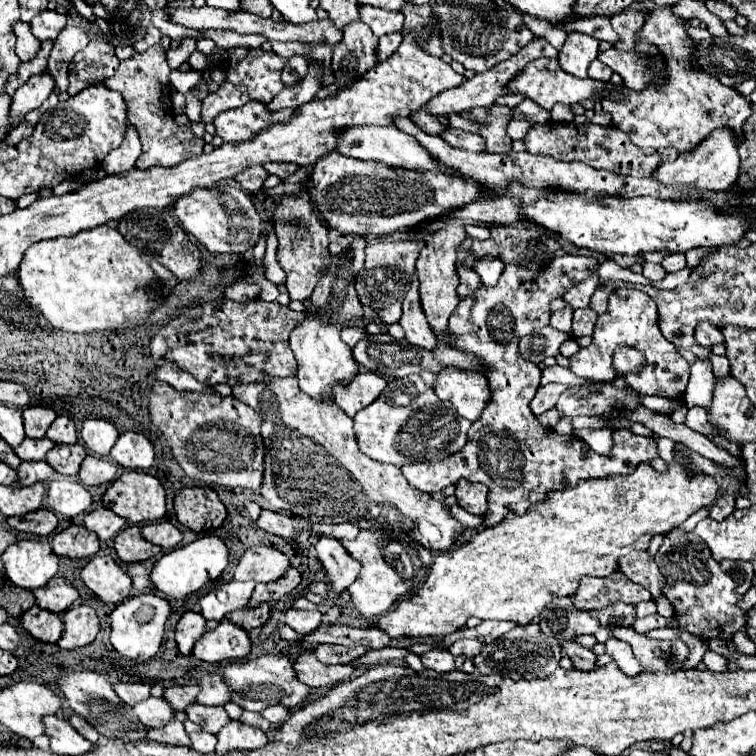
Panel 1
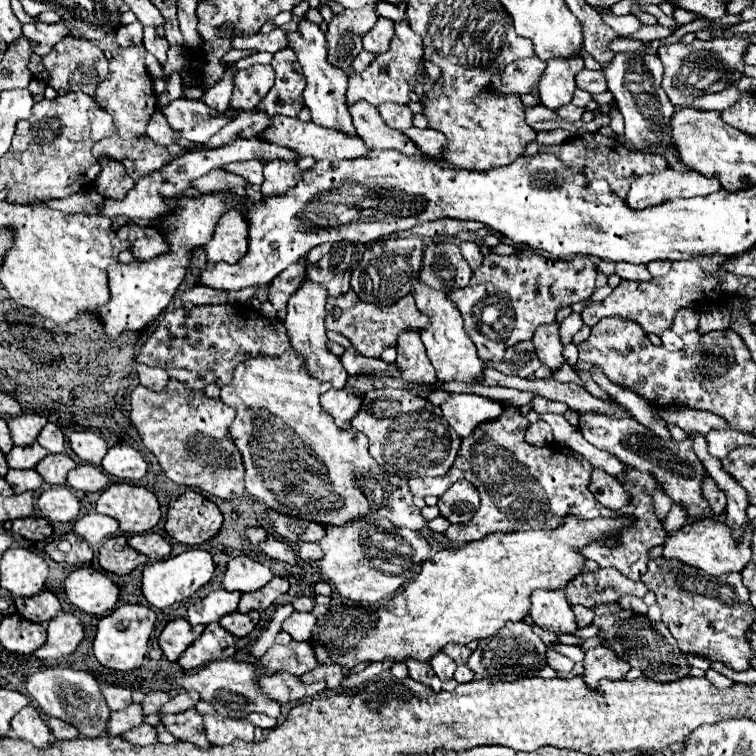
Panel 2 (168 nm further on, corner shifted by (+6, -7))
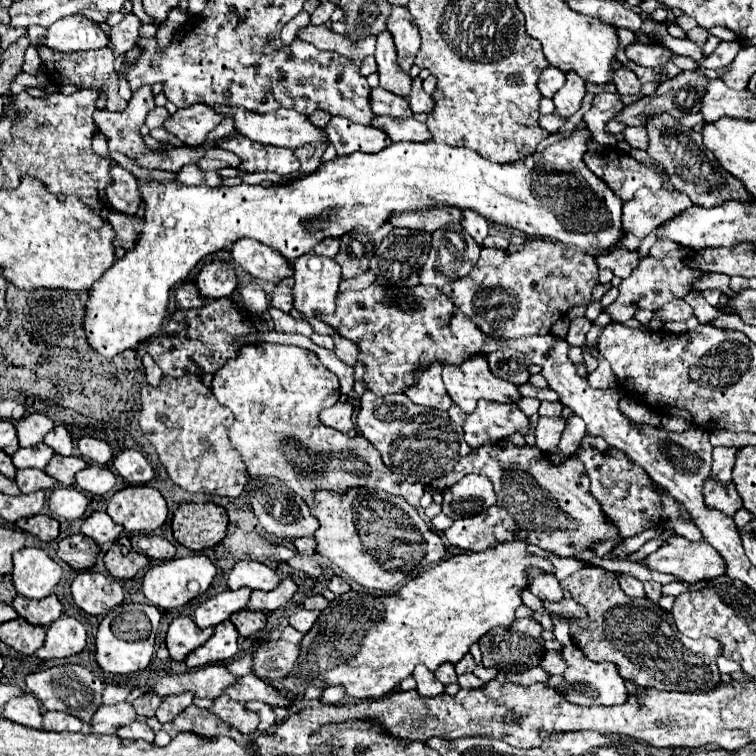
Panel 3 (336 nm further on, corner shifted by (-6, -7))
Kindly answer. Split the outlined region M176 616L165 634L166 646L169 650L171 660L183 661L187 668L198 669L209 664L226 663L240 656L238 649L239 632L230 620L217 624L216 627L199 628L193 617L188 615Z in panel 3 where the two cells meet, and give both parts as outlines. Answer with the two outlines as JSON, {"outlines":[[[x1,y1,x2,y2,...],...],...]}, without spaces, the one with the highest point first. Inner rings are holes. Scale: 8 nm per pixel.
{"outlines":[[[176,616,165,634,169,656,174,661,184,661,188,654,200,648,214,635,214,627,199,628,193,617]],[[230,620,217,624,214,635,200,648,188,654,183,661,187,668,198,669,209,664,226,663,240,656,238,649,239,632]]]}

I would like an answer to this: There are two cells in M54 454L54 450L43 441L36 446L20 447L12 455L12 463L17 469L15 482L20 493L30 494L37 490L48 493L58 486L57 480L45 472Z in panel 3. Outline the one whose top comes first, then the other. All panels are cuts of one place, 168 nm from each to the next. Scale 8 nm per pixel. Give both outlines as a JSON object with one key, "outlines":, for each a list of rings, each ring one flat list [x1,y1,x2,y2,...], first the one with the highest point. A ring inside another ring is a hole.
{"outlines":[[[43,441,36,446,20,447,11,458,16,469,45,469,54,454,54,450]],[[26,468,17,469,15,482,20,493,30,494,37,490,50,492,51,489,58,486,57,480,45,472,45,469]]]}

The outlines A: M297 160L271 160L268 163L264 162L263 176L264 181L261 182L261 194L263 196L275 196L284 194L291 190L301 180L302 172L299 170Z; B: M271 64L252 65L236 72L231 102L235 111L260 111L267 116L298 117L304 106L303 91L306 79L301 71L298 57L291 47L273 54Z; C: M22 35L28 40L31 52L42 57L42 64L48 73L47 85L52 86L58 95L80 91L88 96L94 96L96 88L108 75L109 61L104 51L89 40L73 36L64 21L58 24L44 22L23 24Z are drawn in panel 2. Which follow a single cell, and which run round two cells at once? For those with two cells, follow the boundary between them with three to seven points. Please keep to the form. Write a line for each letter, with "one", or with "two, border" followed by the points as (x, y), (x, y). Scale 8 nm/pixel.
A: one
B: two, border (271, 64), (274, 81), (257, 102), (253, 108), (254, 110)
C: two, border (71, 35), (60, 39), (42, 57)

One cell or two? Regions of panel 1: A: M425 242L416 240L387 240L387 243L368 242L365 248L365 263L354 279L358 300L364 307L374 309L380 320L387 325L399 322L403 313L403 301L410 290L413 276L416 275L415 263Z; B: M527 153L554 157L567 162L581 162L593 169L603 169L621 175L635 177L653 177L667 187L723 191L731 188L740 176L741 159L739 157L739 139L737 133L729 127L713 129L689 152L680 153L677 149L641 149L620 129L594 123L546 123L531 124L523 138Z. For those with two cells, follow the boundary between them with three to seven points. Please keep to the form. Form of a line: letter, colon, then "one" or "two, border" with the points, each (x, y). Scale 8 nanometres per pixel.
A: one
B: two, border (680, 153), (674, 160), (662, 162), (653, 171), (651, 176)

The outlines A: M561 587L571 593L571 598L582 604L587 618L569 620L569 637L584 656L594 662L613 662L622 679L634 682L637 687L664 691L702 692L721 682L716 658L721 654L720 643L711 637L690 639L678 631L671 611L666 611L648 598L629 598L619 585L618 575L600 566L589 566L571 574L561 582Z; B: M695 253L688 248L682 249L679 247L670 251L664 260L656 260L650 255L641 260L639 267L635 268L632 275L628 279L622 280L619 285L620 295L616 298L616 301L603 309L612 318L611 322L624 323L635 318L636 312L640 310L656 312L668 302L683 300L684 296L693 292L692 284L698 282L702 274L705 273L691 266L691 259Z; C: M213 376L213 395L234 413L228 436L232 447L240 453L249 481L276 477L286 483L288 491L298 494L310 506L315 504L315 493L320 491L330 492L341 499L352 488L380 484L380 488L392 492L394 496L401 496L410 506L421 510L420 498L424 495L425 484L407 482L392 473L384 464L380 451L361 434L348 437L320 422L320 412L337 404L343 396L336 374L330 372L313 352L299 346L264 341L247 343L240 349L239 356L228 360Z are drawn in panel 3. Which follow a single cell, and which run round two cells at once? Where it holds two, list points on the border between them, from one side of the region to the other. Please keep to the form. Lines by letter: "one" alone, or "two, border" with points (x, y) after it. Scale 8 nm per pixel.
A: one
B: one
C: one

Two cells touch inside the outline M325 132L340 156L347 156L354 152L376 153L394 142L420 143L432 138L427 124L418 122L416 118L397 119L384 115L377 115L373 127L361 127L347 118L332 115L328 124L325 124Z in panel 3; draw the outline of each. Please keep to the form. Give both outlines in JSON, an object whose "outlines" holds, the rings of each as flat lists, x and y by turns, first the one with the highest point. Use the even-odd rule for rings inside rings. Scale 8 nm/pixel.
{"outlines":[[[332,115,328,124,325,124,325,132,340,156,354,152,376,153,392,144,386,131,376,127,361,127,337,115]],[[377,115,373,127,386,131,386,135,394,142,420,143,432,138,426,123,416,118,397,119,390,116]]]}

